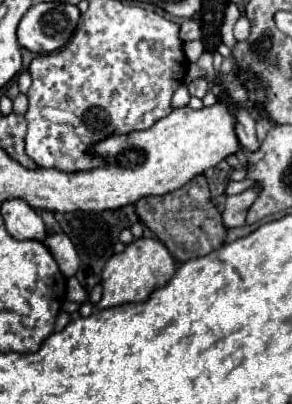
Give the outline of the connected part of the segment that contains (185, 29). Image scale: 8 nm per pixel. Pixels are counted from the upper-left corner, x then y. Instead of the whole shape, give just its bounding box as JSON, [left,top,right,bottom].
[179,20,201,42]

